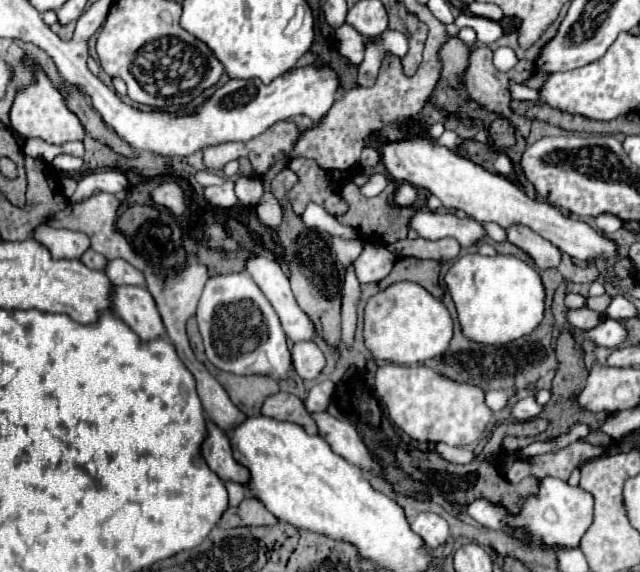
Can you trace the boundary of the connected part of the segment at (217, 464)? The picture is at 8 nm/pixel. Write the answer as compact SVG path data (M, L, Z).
M208 423L208 437L202 445L202 455L208 463L208 467L222 481L240 483L246 489L250 487L250 471L234 459L228 435L224 431L218 431L218 427L214 427L214 423Z

